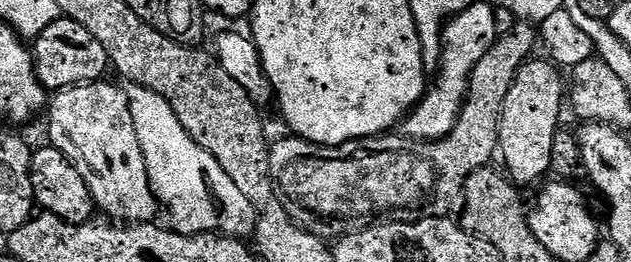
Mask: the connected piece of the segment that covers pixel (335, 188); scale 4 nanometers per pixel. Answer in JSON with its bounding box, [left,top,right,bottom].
[270,22,537,238]

